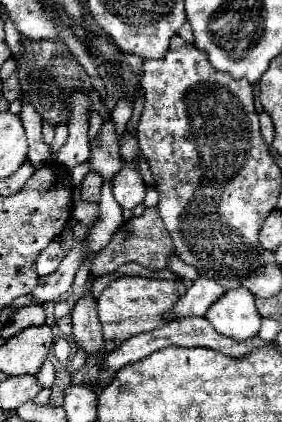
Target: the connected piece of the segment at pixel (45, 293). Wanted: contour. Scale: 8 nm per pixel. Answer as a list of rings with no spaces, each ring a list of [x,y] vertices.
[[[80,240],[72,248],[72,252],[68,256],[64,256],[62,264],[58,266],[58,270],[52,276],[44,276],[38,280],[38,286],[30,292],[30,298],[34,304],[44,306],[48,302],[56,302],[58,298],[62,298],[62,294],[66,294],[72,288],[74,274],[80,266],[80,260],[82,260],[84,244],[86,244],[86,240]]]

